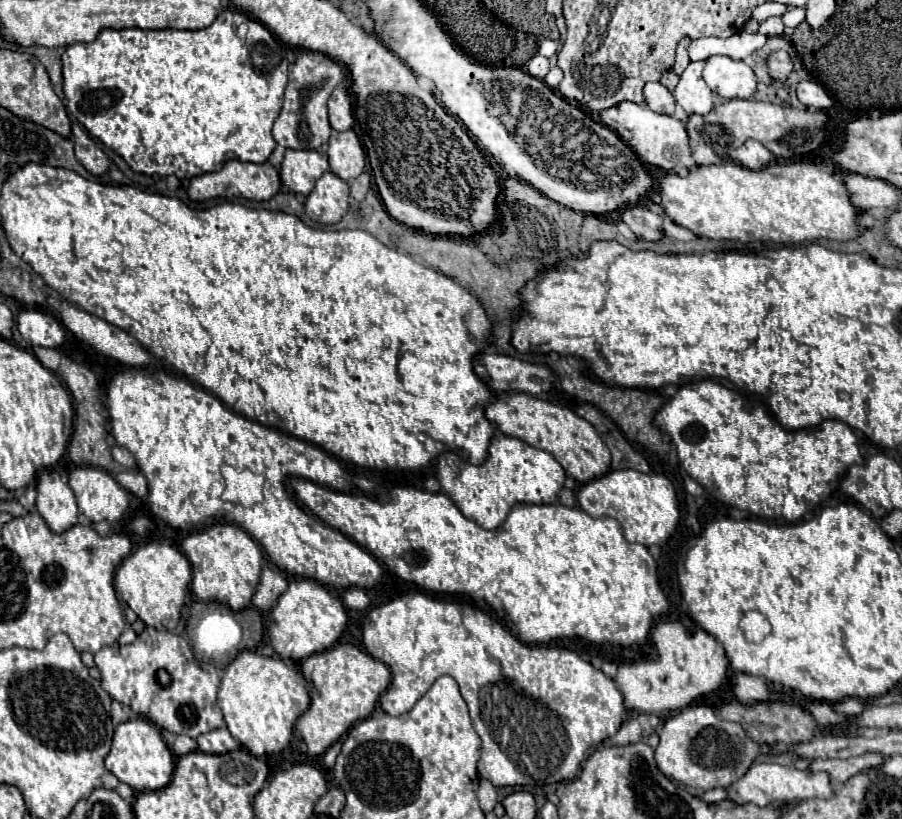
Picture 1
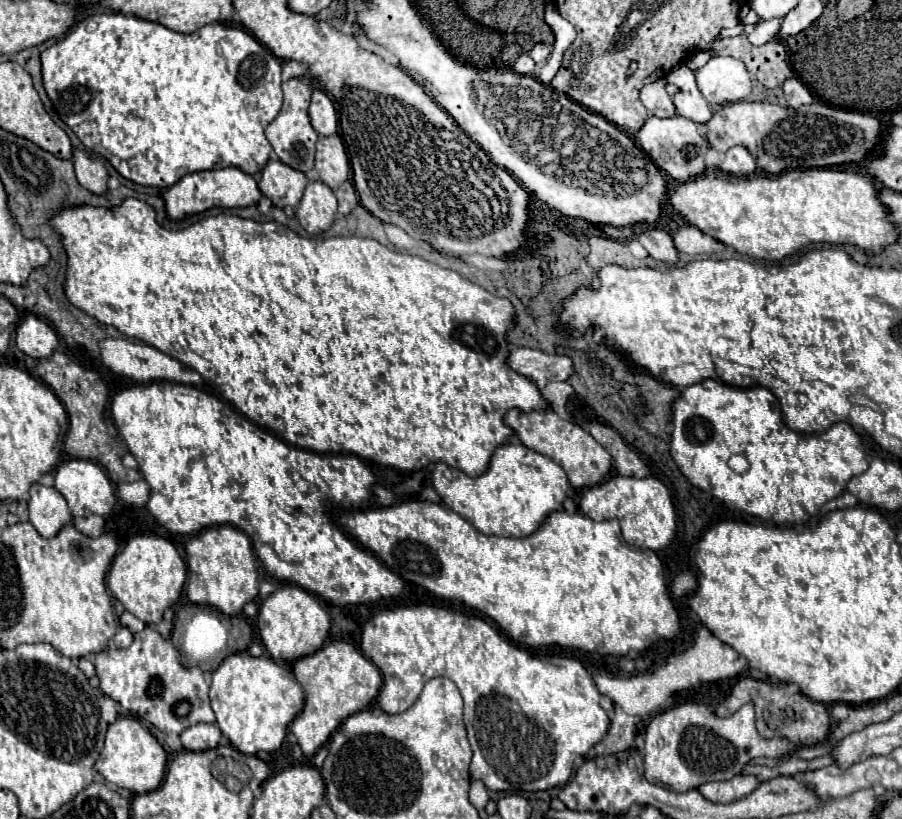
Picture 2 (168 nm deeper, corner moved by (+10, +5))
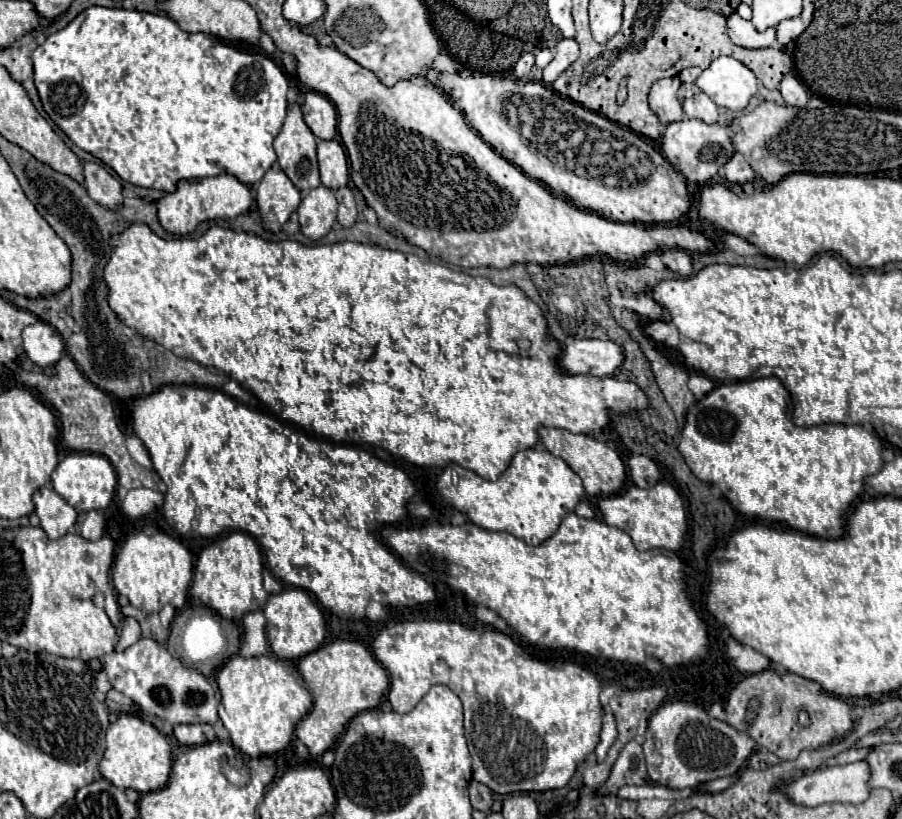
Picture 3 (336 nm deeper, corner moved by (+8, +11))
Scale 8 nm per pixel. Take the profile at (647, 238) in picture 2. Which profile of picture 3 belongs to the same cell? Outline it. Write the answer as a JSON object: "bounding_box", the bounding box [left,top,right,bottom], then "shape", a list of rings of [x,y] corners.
{"bounding_box":[660,249,692,277],"shape":[[[668,249],[668,251],[662,251],[660,253],[660,259],[674,273],[678,273],[682,277],[690,277],[692,275],[692,257],[686,251]]]}

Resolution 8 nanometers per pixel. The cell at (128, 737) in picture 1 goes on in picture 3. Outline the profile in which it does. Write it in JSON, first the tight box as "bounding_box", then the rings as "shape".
{"bounding_box":[100,715,172,793],"shape":[[[120,715],[106,731],[106,751],[100,761],[100,773],[118,789],[134,789],[138,793],[158,791],[166,785],[172,771],[172,749],[166,737],[134,715]]]}

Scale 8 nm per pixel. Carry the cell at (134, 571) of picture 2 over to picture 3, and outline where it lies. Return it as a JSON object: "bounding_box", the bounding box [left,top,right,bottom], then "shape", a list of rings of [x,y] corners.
{"bounding_box":[112,533,192,613],"shape":[[[134,533],[126,539],[124,547],[116,555],[112,567],[112,581],[116,591],[128,597],[128,601],[144,613],[158,613],[168,603],[176,609],[182,609],[192,581],[190,551],[178,539],[166,533]]]}

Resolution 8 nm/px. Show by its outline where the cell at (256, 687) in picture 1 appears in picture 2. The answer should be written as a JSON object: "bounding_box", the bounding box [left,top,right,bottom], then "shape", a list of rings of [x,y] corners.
{"bounding_box":[210,653,304,755],"shape":[[[232,653],[212,673],[210,689],[214,695],[212,709],[220,731],[238,751],[246,755],[280,749],[288,723],[302,711],[304,705],[304,691],[294,673],[266,655],[252,657],[248,653]]]}

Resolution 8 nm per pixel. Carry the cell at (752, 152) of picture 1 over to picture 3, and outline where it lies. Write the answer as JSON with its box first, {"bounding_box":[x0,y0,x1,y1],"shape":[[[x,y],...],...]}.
{"bounding_box":[724,153,756,185],"shape":[[[736,153],[724,167],[724,177],[728,183],[732,185],[744,185],[748,181],[754,181],[756,179],[756,173],[752,171],[752,167],[748,165],[748,161]]]}

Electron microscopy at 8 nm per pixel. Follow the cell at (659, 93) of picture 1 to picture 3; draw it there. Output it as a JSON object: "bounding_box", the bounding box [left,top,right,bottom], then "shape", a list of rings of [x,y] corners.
{"bounding_box":[650,77,684,125],"shape":[[[668,77],[668,79],[656,81],[650,89],[650,107],[664,125],[684,119],[682,103],[676,97],[678,87],[680,87],[680,79]]]}

